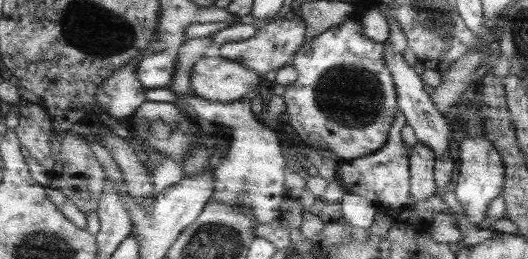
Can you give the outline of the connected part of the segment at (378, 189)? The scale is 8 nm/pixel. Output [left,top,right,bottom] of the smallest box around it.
[334,111,408,219]

